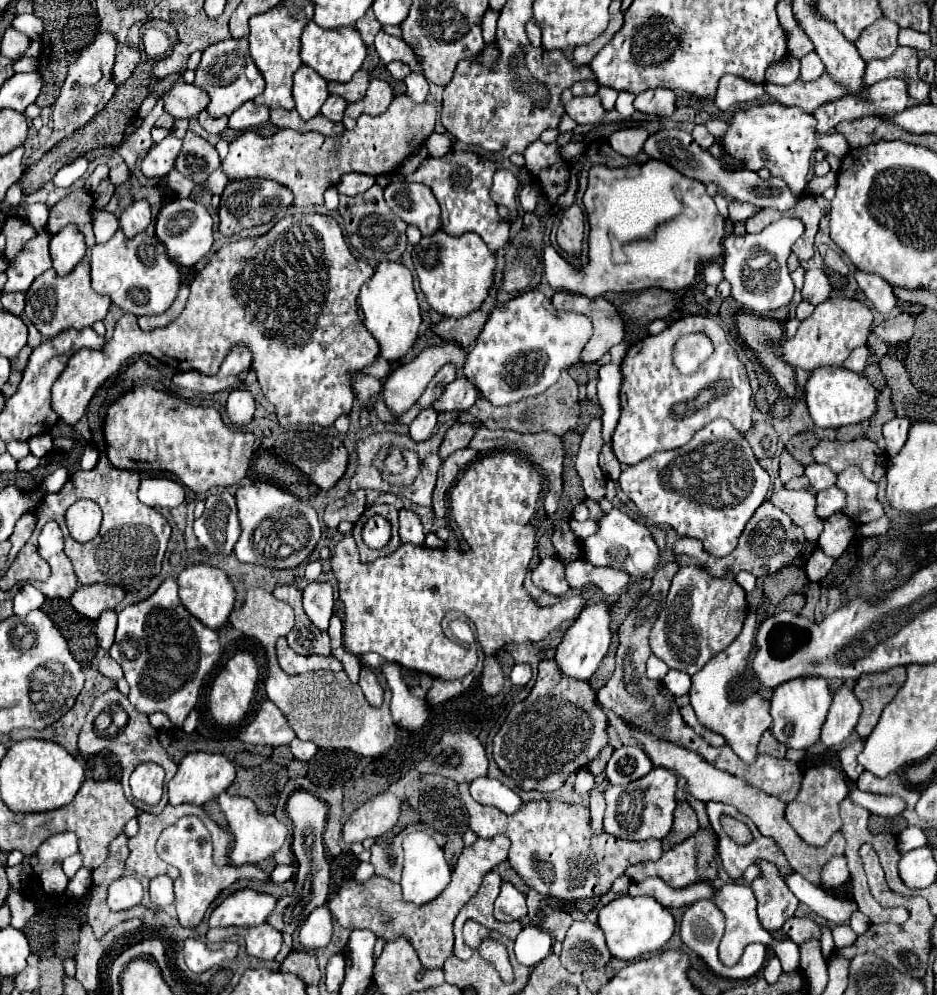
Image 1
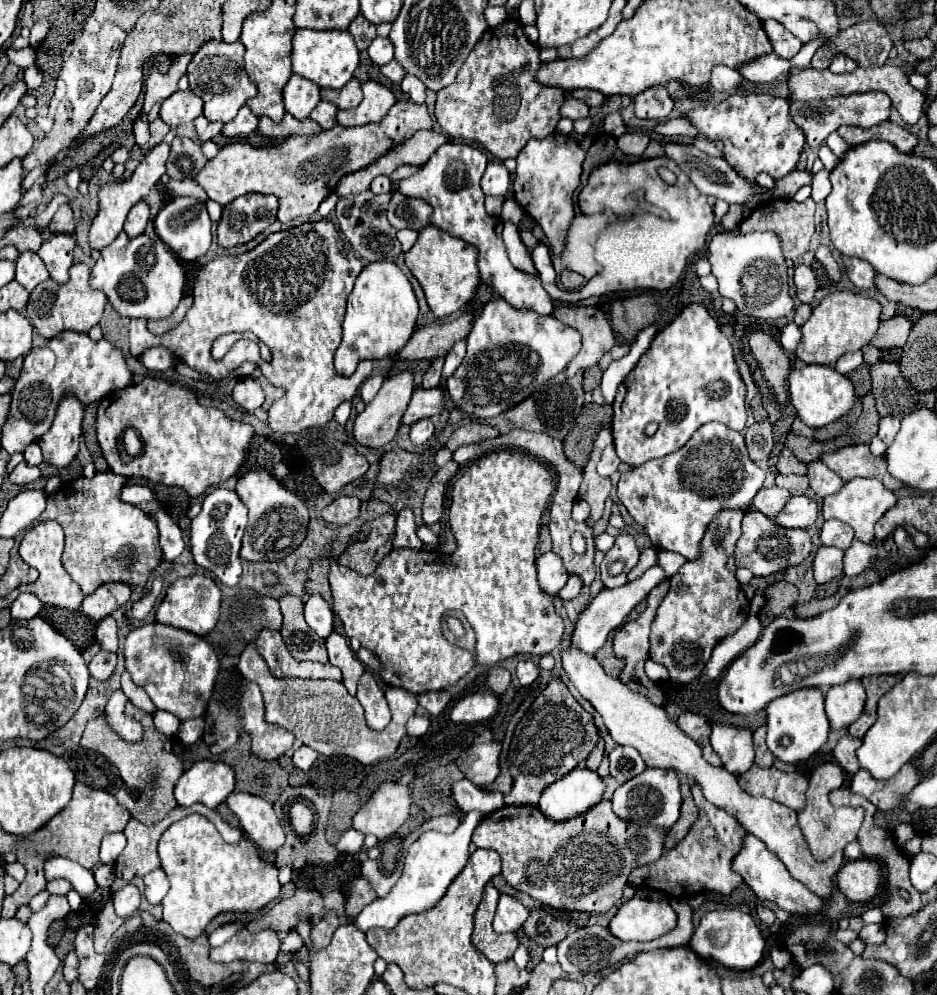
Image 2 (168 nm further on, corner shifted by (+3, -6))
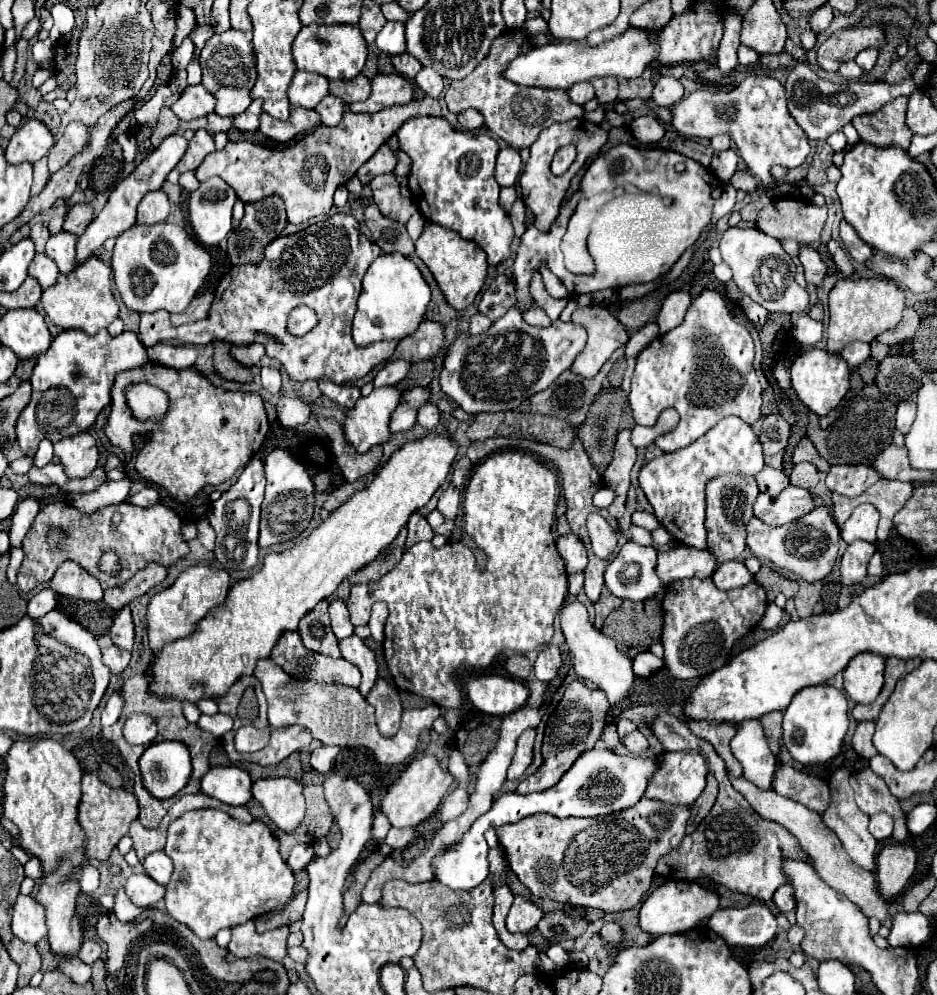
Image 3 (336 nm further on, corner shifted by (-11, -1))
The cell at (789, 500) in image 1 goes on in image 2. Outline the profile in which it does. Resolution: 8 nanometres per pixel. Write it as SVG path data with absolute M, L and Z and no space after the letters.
M776 485L762 487L758 491L758 495L754 497L752 507L770 517L770 515L776 515L782 511L782 503L786 503L786 499L790 499L790 493L786 489L776 487Z

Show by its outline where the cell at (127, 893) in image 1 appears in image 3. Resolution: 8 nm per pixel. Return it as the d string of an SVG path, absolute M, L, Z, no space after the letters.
M134 874L126 882L126 894L134 906L156 906L164 898L166 888L154 882L148 874Z

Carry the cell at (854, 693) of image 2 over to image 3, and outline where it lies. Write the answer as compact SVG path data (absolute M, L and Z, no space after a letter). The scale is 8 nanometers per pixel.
M858 654L844 670L844 690L856 704L872 704L882 690L884 658L876 654Z

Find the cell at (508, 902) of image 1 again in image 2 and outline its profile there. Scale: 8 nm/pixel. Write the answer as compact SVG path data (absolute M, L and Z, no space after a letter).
M500 895L500 903L494 917L494 931L496 933L514 933L518 931L524 921L528 919L530 911L512 895Z

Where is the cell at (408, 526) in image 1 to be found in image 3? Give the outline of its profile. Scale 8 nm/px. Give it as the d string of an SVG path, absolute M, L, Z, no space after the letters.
M414 512L408 520L408 538L406 538L406 548L418 544L420 540L432 540L434 538L434 530L430 528L430 524L426 522L426 518L418 512Z

